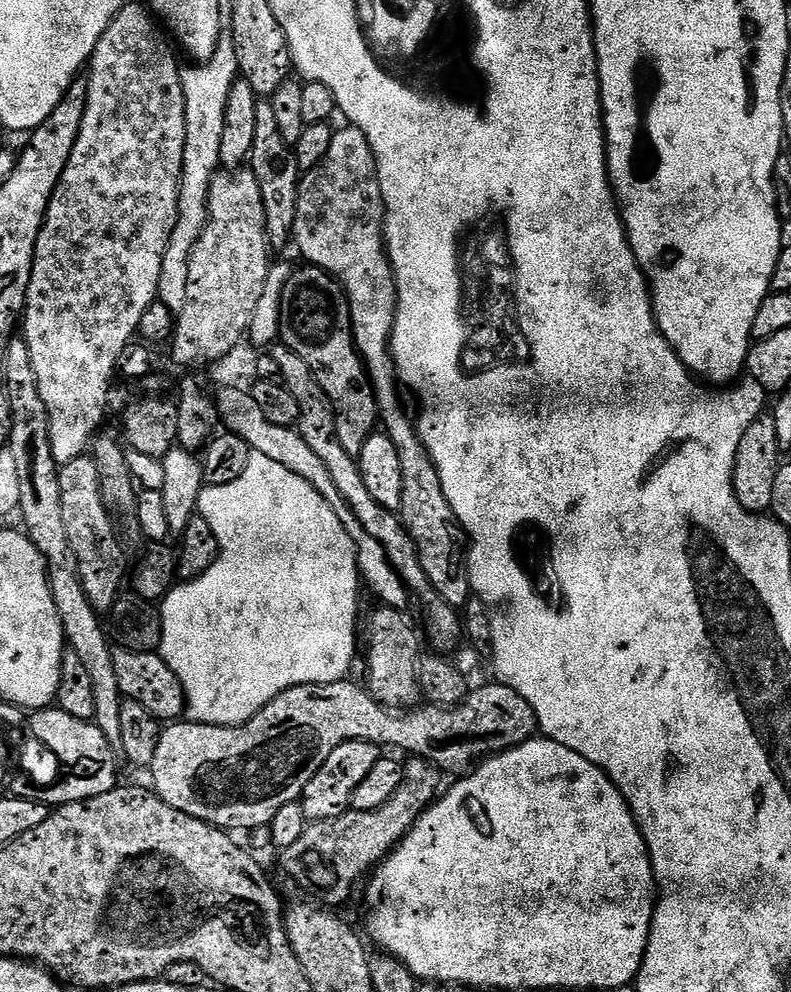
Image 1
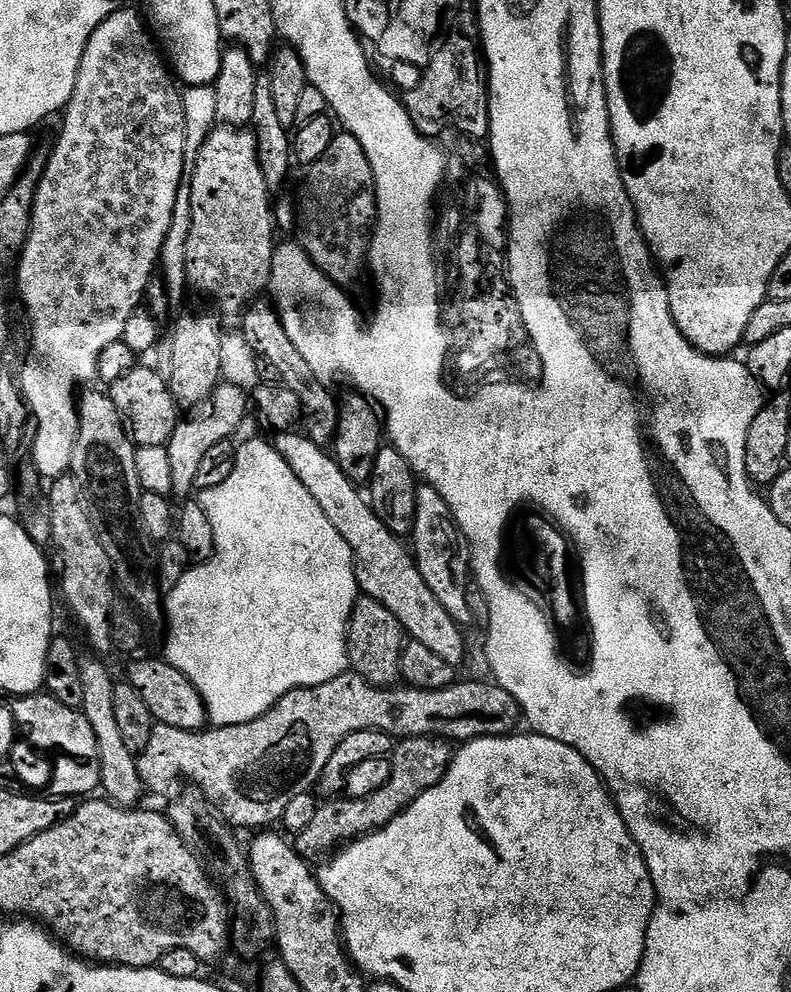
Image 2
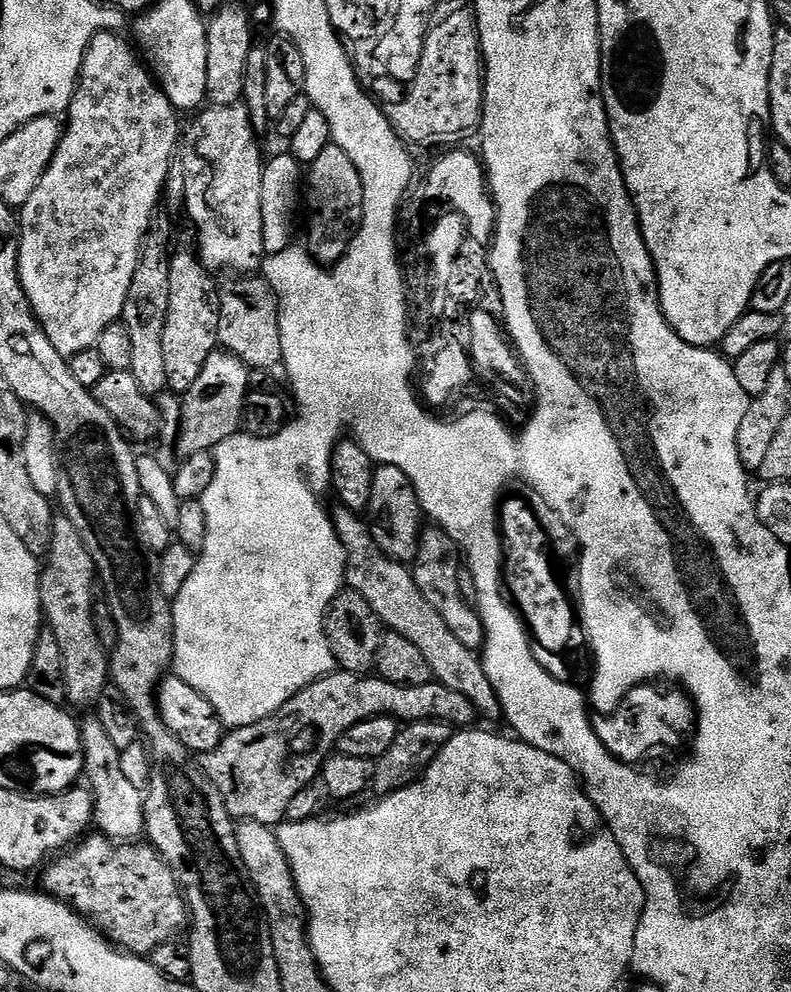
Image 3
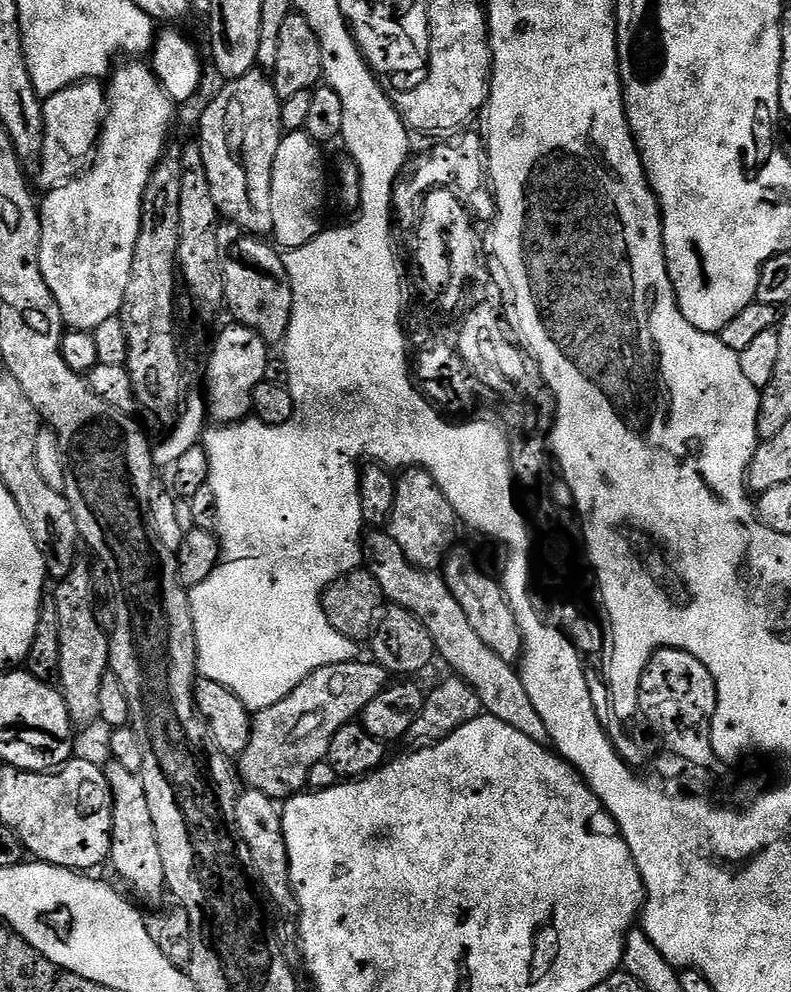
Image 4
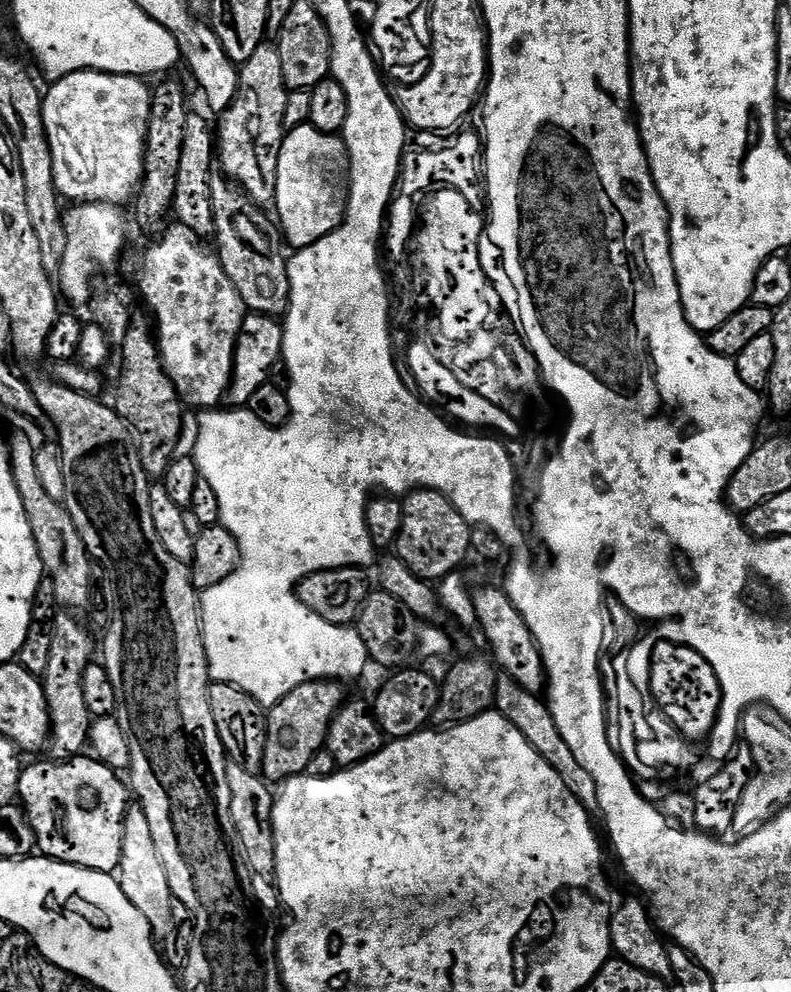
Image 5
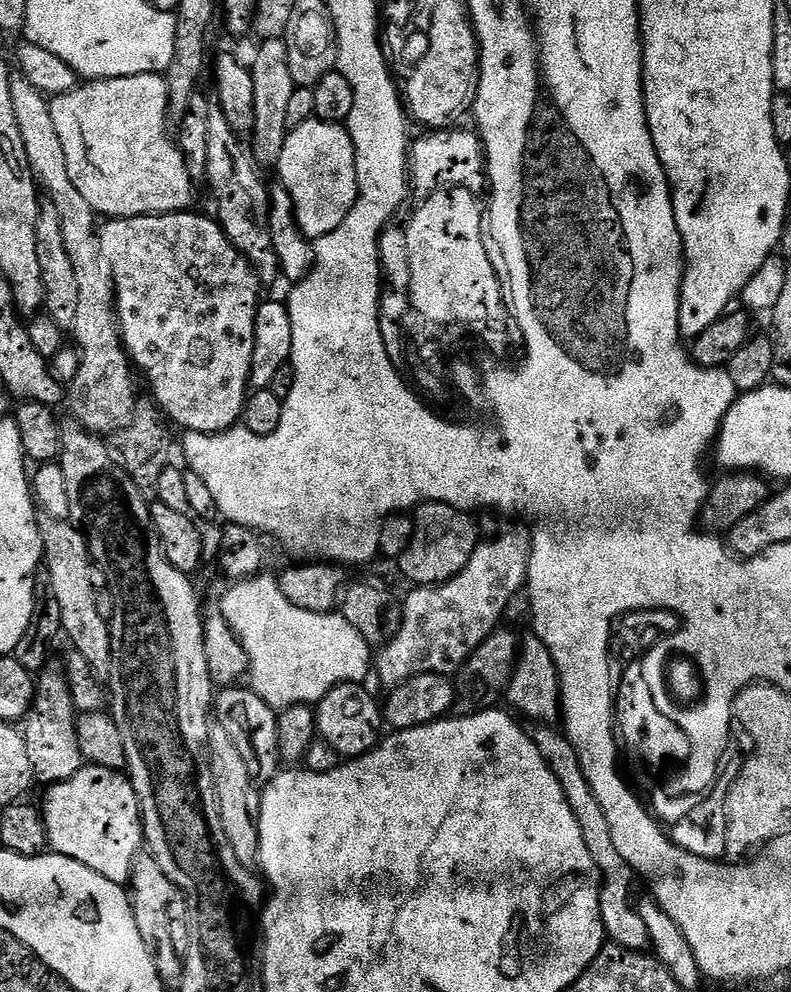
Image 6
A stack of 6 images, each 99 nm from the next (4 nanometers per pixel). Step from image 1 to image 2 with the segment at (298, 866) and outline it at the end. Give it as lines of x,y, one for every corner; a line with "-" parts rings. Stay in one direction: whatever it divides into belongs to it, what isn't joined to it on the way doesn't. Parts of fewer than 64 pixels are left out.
410,736
401,739
390,753
392,769
388,781
377,792
369,796
343,798
344,800
336,800
340,798
325,799
321,803
318,814
314,814
314,819
310,821
310,826
306,826
306,830
302,830
295,837
294,847
296,851
305,858
313,858
312,856
320,856
323,852
329,851
328,853
331,853
341,842
351,842
359,837
367,836
370,832
375,832
378,828
384,828
395,816
399,816
404,809
418,799
423,792
438,786
438,782
442,782
442,778
448,769
448,763
451,762
453,755
453,745
438,736

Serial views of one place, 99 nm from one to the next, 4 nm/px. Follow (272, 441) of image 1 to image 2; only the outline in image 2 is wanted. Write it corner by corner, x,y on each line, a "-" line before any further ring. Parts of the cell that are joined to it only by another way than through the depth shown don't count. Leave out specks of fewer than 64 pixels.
296,430
277,433
274,443
286,464
294,471
295,477
310,491
310,496
321,507
330,524
350,546
359,591
386,606
398,618
411,639
429,647
438,658
459,667
466,654
461,625
430,590
411,551
392,536
391,527
373,511
365,495
363,498
359,493
359,487
346,478
335,457
329,453
327,455
321,445

